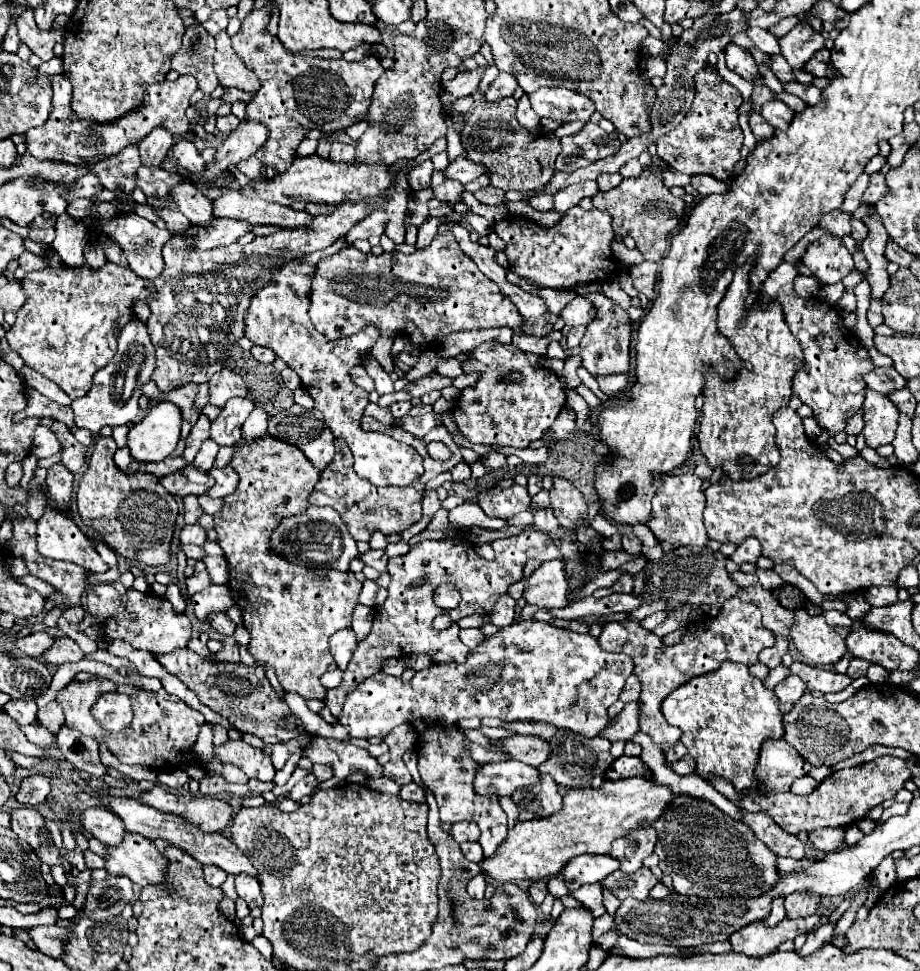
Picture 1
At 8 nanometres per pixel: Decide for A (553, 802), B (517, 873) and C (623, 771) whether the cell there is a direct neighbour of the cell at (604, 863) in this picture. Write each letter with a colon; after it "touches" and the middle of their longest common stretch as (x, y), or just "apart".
A: apart
B: touches (582, 854)
C: apart

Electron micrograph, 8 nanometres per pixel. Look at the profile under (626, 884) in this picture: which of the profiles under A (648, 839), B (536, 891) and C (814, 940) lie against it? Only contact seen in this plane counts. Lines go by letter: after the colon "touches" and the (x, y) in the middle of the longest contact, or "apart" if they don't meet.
A: touches (629, 873)
B: apart
C: apart

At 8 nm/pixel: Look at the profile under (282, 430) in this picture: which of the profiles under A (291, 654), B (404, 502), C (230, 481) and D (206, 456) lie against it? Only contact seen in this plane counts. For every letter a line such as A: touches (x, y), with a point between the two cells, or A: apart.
A: touches (297, 448)
B: touches (332, 458)
C: apart
D: apart

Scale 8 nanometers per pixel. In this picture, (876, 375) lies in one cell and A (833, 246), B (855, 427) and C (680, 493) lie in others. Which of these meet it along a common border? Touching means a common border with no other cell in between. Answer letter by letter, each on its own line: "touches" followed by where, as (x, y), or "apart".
A: apart
B: apart
C: apart

